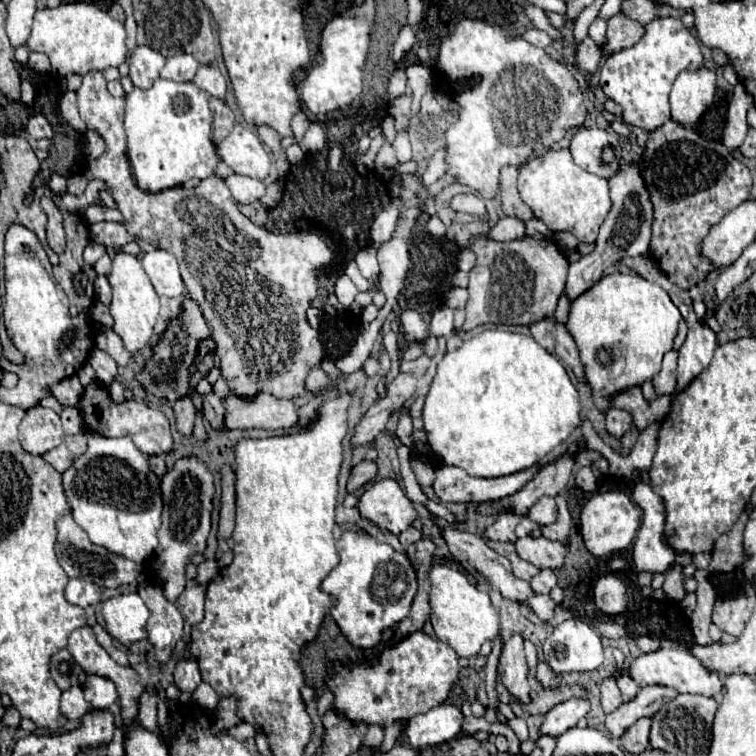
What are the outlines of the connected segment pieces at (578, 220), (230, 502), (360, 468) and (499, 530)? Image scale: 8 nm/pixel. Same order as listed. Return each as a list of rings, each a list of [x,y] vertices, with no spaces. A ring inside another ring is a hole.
[[[569,149],[547,151],[545,155],[525,163],[519,169],[519,193],[531,207],[533,215],[541,219],[553,233],[569,231],[581,243],[595,243],[597,231],[611,211],[607,179],[597,177],[573,163]]]
[[[223,467],[223,497],[221,497],[221,521],[219,537],[231,537],[235,527],[235,475],[231,467]]]
[[[361,461],[359,465],[355,465],[351,469],[351,475],[349,475],[349,481],[347,481],[347,491],[353,493],[357,491],[359,487],[363,487],[367,481],[375,479],[377,475],[377,465],[373,461]]]
[[[503,511],[503,513],[499,513],[497,521],[485,531],[485,537],[493,539],[493,541],[511,541],[513,543],[517,539],[515,537],[515,527],[521,519],[523,517],[513,513],[513,511]]]

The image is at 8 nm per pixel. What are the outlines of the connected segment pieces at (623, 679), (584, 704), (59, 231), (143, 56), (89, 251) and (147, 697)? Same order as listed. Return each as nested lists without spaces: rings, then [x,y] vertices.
[[[621,673],[621,675],[617,677],[617,685],[619,685],[619,689],[621,689],[623,701],[631,701],[631,699],[637,695],[637,691],[639,691],[637,683],[633,683],[633,679],[629,679],[627,673]]]
[[[569,699],[565,703],[559,703],[557,707],[553,707],[541,727],[539,727],[539,735],[551,735],[551,737],[559,737],[565,731],[569,731],[571,727],[577,725],[579,719],[583,719],[589,711],[589,701],[587,699]]]
[[[43,197],[43,211],[49,217],[49,227],[47,227],[47,241],[49,247],[57,253],[65,251],[65,231],[63,231],[63,217],[57,205],[53,203],[51,197]]]
[[[137,45],[129,61],[129,77],[135,87],[149,89],[165,67],[165,57],[153,51],[149,45]]]
[[[89,243],[89,247],[87,247],[87,249],[85,249],[85,253],[83,253],[83,261],[85,261],[89,267],[93,267],[93,265],[95,265],[95,261],[97,261],[103,253],[107,253],[107,250],[103,245]]]
[[[145,691],[141,695],[141,707],[139,707],[139,721],[143,723],[145,729],[155,731],[157,729],[157,697],[151,695],[149,691]]]

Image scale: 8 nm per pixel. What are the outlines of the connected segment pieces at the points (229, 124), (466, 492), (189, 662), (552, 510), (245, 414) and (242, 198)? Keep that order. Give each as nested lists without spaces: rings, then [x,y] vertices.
[[[209,97],[209,109],[213,111],[213,135],[211,135],[211,139],[213,139],[213,143],[219,143],[235,127],[235,115],[227,107],[225,101],[213,99],[213,97]]]
[[[537,465],[513,475],[479,479],[459,467],[439,467],[435,471],[433,491],[443,503],[485,503],[517,493],[537,473]]]
[[[181,659],[177,663],[173,675],[175,675],[175,685],[179,687],[179,691],[193,693],[193,689],[201,683],[199,663],[195,659]]]
[[[541,497],[527,513],[527,517],[531,521],[535,521],[537,525],[551,525],[557,519],[557,505],[553,497]]]
[[[235,393],[223,399],[225,429],[283,429],[297,423],[297,409],[293,401],[279,399],[269,393],[253,397],[239,397]]]
[[[231,175],[225,179],[225,185],[229,187],[233,199],[241,205],[251,205],[265,195],[265,185],[257,179],[251,179],[251,177]]]

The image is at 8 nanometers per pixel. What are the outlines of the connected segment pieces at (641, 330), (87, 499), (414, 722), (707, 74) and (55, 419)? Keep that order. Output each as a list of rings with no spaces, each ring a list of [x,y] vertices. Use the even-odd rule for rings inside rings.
[[[635,273],[605,275],[571,303],[565,327],[579,347],[587,383],[601,411],[609,409],[615,393],[641,385],[657,375],[663,355],[673,349],[681,319],[677,305],[661,287]]]
[[[93,431],[85,435],[89,441],[87,451],[63,473],[63,489],[73,519],[95,545],[135,563],[145,563],[157,549],[157,529],[161,525],[159,477],[149,469],[145,455],[129,437],[109,439]]]
[[[437,705],[423,715],[415,715],[403,729],[405,747],[433,747],[455,739],[461,733],[463,711],[455,705]]]
[[[715,69],[681,71],[671,91],[671,117],[685,127],[693,127],[703,111],[713,103],[717,89]]]
[[[41,405],[29,409],[19,425],[19,441],[31,455],[43,455],[63,441],[61,419],[53,409]]]

